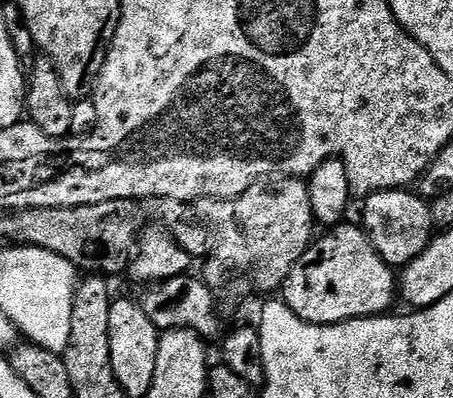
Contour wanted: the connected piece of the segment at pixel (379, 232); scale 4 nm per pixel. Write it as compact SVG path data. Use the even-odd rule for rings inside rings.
M392 188L386 192L373 192L370 196L364 197L363 204L365 204L363 227L368 232L369 240L377 253L390 266L410 264L429 247L429 242L435 235L432 210L416 191Z

